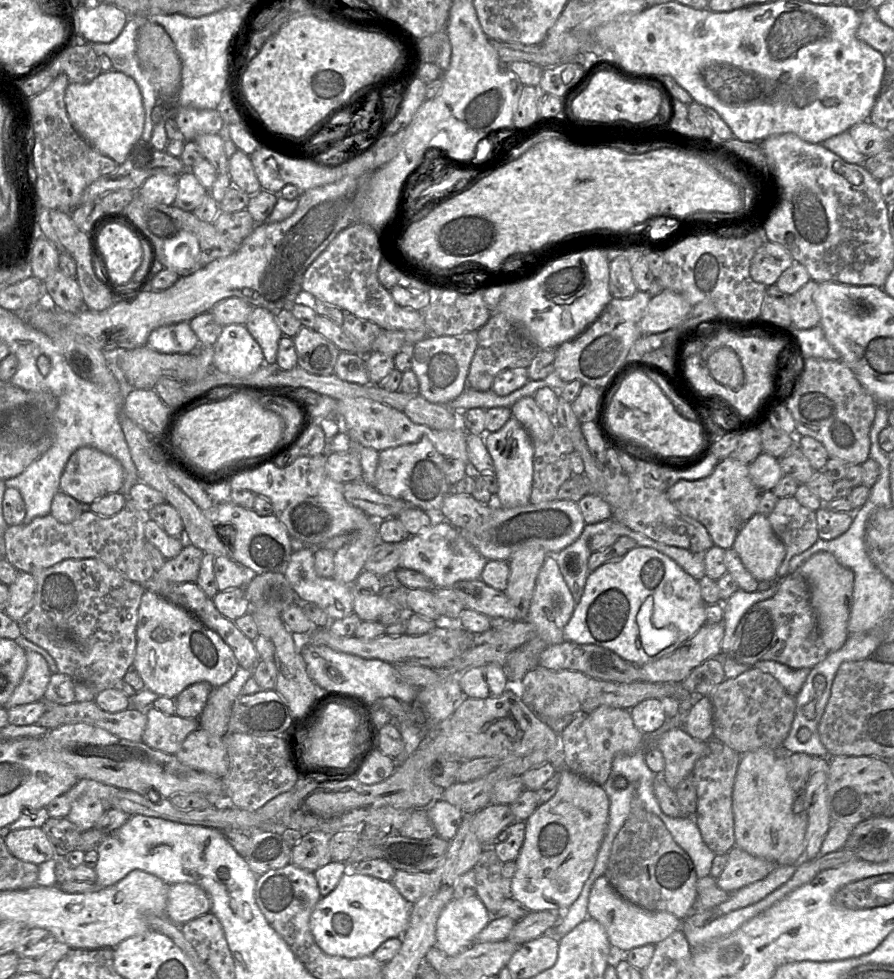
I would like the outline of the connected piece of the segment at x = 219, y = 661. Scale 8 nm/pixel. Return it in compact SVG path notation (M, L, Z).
M146 590L138 608L136 651L132 666L146 689L174 699L188 686L207 682L213 688L228 682L239 664L230 646L188 610Z

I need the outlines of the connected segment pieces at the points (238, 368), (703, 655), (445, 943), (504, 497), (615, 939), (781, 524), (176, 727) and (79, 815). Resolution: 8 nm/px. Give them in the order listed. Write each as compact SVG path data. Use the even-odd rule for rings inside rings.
M243 324L223 326L213 347L214 367L235 377L254 373L264 360L260 345Z
M722 622L704 624L691 638L672 653L642 666L641 680L658 684L681 684L699 665L711 658L721 658L724 635Z
M476 895L452 899L444 907L437 920L435 946L448 957L458 955L476 942L478 934L486 927L491 918L491 914Z
M513 416L498 431L487 433L484 436L485 446L494 463L494 473L498 482L498 490L494 500L503 507L512 508L530 503L530 494L533 479L533 441Z
M604 875L596 879L590 890L588 917L604 927L612 948L623 955L639 946L656 945L680 929L682 923L682 920L669 912L646 910L627 901L615 891Z
M790 496L779 498L767 517L773 531L785 545L786 555L773 579L783 578L788 574L792 557L806 551L819 539L816 513Z
M152 706L145 713L147 724L141 742L164 753L175 754L185 738L199 728L199 718L168 716Z
M91 779L79 781L65 793L70 802L66 818L82 833L94 828L97 820L111 808L111 800L118 789Z

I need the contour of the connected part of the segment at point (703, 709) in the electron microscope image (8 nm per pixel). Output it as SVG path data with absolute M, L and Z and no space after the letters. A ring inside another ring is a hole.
M703 696L690 708L683 729L693 739L701 742L713 738L712 703L709 696Z

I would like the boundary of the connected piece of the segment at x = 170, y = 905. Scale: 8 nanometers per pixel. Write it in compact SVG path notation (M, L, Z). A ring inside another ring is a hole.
M188 882L170 885L165 916L176 925L182 925L210 910L211 900L200 886Z

